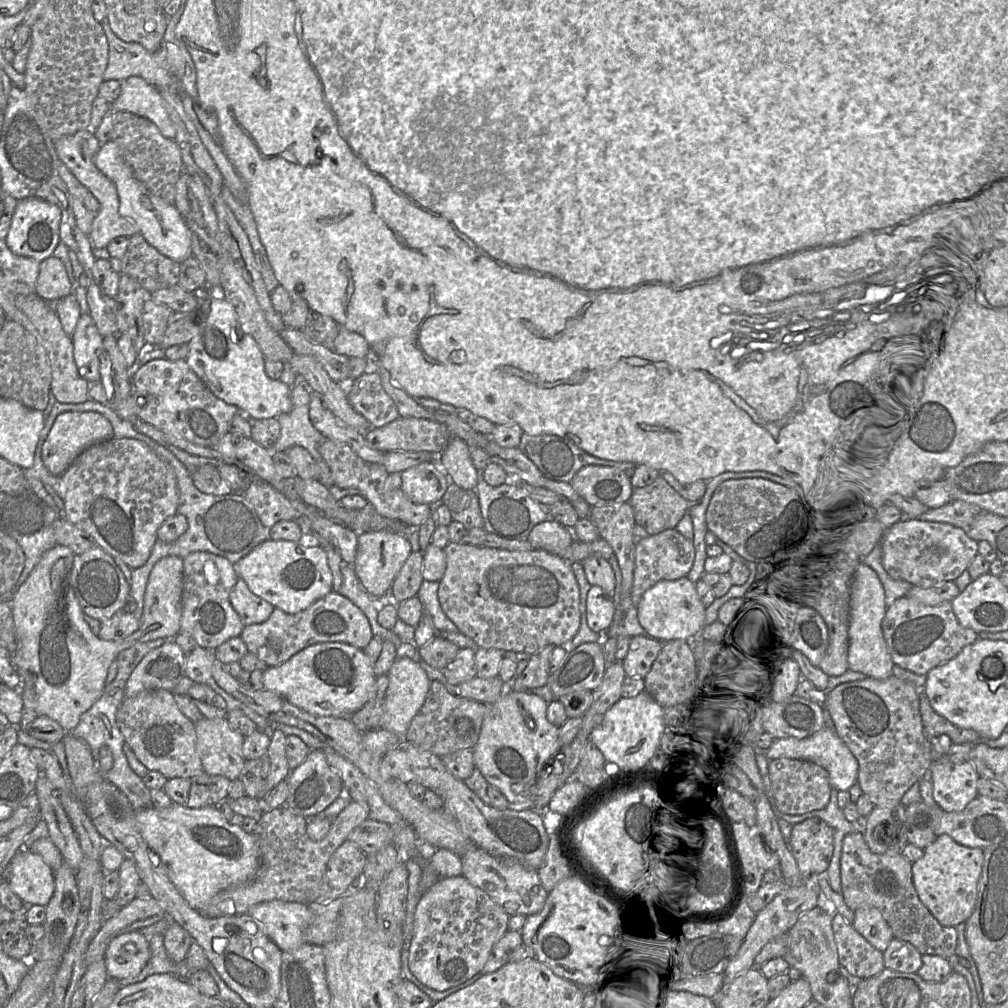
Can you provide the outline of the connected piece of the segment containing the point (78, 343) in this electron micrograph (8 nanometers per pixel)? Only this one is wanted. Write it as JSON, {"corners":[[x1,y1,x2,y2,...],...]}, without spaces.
{"corners":[[81,314,71,339,79,374,88,382,100,381,99,357,102,351,103,337,89,314]]}

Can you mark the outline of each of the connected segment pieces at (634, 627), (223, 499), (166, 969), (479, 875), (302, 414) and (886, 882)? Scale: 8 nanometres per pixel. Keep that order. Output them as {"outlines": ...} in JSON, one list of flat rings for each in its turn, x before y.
{"outlines":[[[613,555,608,562,612,566,616,587,614,591,614,601,616,604,616,612,614,614,614,620,609,629,605,632,605,637,635,637,639,635,647,635,645,629,641,626,638,616,637,607,634,606,631,596,622,596,622,572,618,563,618,559]],[[90,399,83,402,83,403,77,403,77,404,69,404,69,403,60,403,58,401,55,402,48,418,45,421,45,425,40,432,40,438,36,446,36,451,34,455,34,464,29,469,22,469,23,474,25,476,26,480,26,488,31,489,34,491,42,500,44,500,51,508,55,509,60,516,62,516,61,511,56,506,55,502,51,498,49,492,46,490,45,486,50,487,55,492,58,493,59,497,64,502,62,495,61,495,61,476,55,476,51,474,47,468,45,467,43,461,42,461,42,447,43,444,52,428,52,425,54,424,54,421,58,415,64,412,98,412,101,415,103,415,112,425,113,428,113,437,115,438,131,438,136,439,139,441,144,442,148,447,150,447,154,453,164,462,169,464,175,471,176,477,177,477,177,484,179,489,179,502,178,502,178,508,177,508,177,514,184,515,187,518,188,522,188,529,185,533,183,533,180,537,178,537,173,542,163,542,160,540,157,540,155,545,153,546,151,550,151,554,149,557,149,563,157,563,159,560,166,556,179,556,182,559,187,557,190,553,193,552,209,552,218,556,222,556,229,560,232,564,235,564,237,561,239,561,241,558,246,556,249,552,251,552,256,546,258,546,260,543,264,542,265,540,270,538,270,529,266,528,257,512,255,511,253,505,248,501,247,498,245,498,243,493,230,493,227,495,213,495,213,494,206,494,200,492,194,485,192,479,191,479,191,472,189,471,186,466,180,462,177,457,167,448,160,445,156,441,150,439,149,437,137,432,135,428,133,427,132,423,128,420,124,420,120,418,116,412,110,408,109,406,106,406,100,402,97,402,93,399]],[[154,935,149,940,150,958,142,971,133,978,119,980,121,986,128,986,141,982,147,977,156,974,174,974,177,977,188,977,185,959,180,963,171,961,165,951,164,936]],[[474,846,461,856,462,875,473,885,485,891,509,916,530,916,539,913,546,902,548,892,538,871,527,868,516,860,501,859,479,846]],[[302,386,291,387,292,409,277,417,281,427,280,438,274,448,268,451,272,455,276,452,287,451,293,446,302,446,309,451,318,464,319,482,329,488,329,492,335,500,340,502,345,496,360,495,360,491,356,488,342,489,334,484,331,470,319,452,325,437,310,420,311,394,311,389,306,390]],[[862,825,843,839,840,875,842,895,852,911,863,906,877,908,891,927,894,938,912,944,921,955,948,959,955,954,957,931,955,927,941,925,919,899,912,881,912,863,901,853,871,852,865,842]]]}

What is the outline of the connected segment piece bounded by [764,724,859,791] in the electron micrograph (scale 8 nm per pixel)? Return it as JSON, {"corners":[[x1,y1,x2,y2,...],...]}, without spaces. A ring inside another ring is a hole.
{"corners":[[827,724,814,735,804,739,788,738,772,741,772,745,764,753,764,757,768,762,778,758,789,758,818,764,828,772,832,789,838,791,849,791,857,783,858,761,843,740,837,735,831,724]]}

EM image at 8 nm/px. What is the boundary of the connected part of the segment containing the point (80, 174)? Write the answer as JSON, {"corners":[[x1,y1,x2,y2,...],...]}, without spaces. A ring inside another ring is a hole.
{"corners":[[95,129,80,130,72,135,59,138,54,141,56,154,61,162,73,173,78,181,97,199,100,208,95,215,89,233,93,248,107,247,108,243,120,236,130,237,139,233,139,228,134,221,130,221,119,214,119,197,116,185,105,176,95,165,94,157,101,143,94,136]]}

